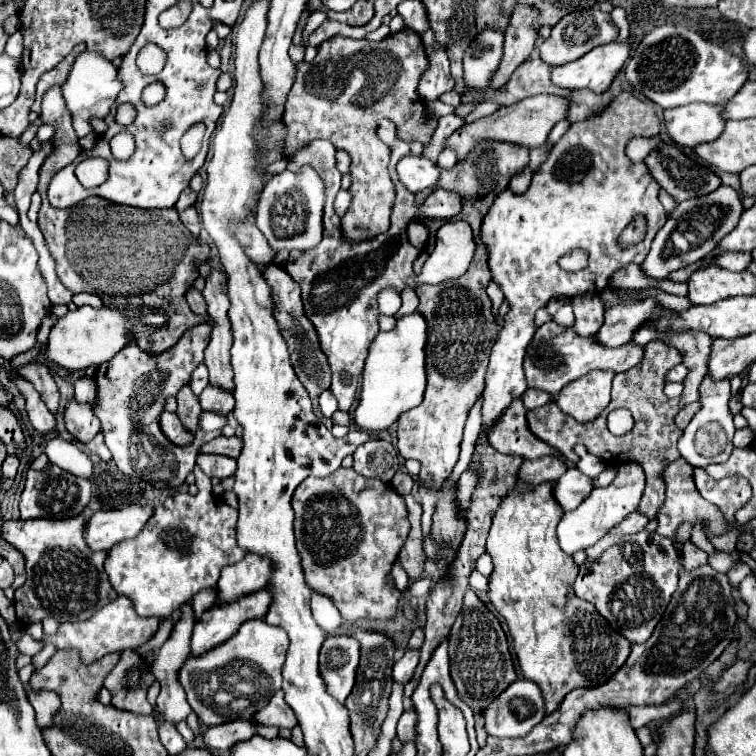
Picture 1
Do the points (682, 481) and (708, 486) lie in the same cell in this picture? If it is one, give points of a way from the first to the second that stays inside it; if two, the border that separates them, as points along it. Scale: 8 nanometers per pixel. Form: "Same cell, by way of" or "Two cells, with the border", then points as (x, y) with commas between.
Two cells, with the border (693, 468), (692, 477), (694, 478), (694, 483), (696, 483), (696, 489), (698, 489), (700, 495), (706, 501), (718, 507), (726, 522)

